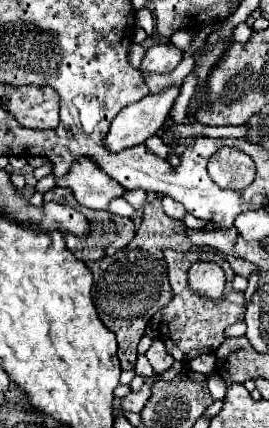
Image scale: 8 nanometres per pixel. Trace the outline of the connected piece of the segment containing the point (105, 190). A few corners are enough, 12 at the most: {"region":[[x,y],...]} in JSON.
{"region":[[78,160],[70,176],[76,200],[94,210],[108,210],[124,188],[114,184],[90,160]]}

